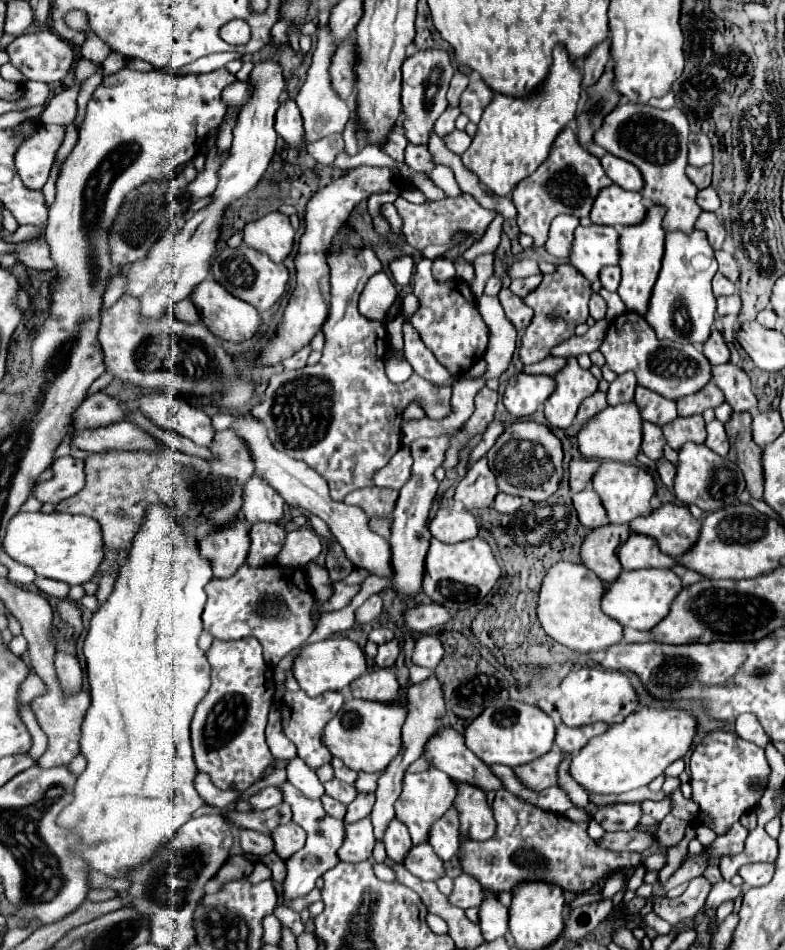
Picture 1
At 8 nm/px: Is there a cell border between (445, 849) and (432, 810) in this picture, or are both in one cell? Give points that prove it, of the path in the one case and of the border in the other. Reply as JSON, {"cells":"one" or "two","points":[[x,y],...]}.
{"cells":"two","points":[[428,842],[434,823],[437,823],[438,819],[441,819],[454,804]]}

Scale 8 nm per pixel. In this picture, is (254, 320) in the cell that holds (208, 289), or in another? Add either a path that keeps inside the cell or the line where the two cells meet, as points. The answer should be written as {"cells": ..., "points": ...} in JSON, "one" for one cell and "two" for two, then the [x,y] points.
{"cells":"one","points":[[229,306]]}

